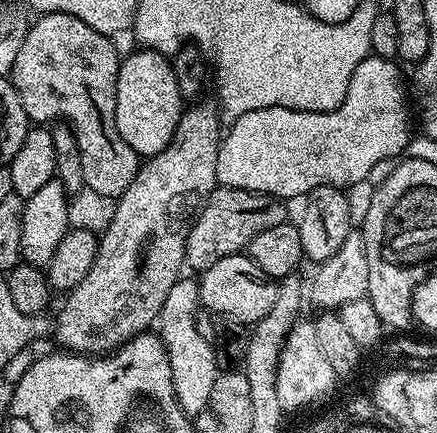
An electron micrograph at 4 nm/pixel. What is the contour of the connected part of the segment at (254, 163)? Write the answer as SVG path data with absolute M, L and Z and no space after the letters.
M365 57L363 63L355 67L351 83L347 83L347 95L341 106L326 113L295 111L287 107L263 107L239 115L239 119L228 126L217 148L218 186L268 193L278 199L301 199L315 187L334 185L336 189L348 190L349 185L357 185L368 177L372 178L377 164L400 158L409 148L411 101L407 96L406 78L405 81L401 78L400 67L396 60L388 57Z

